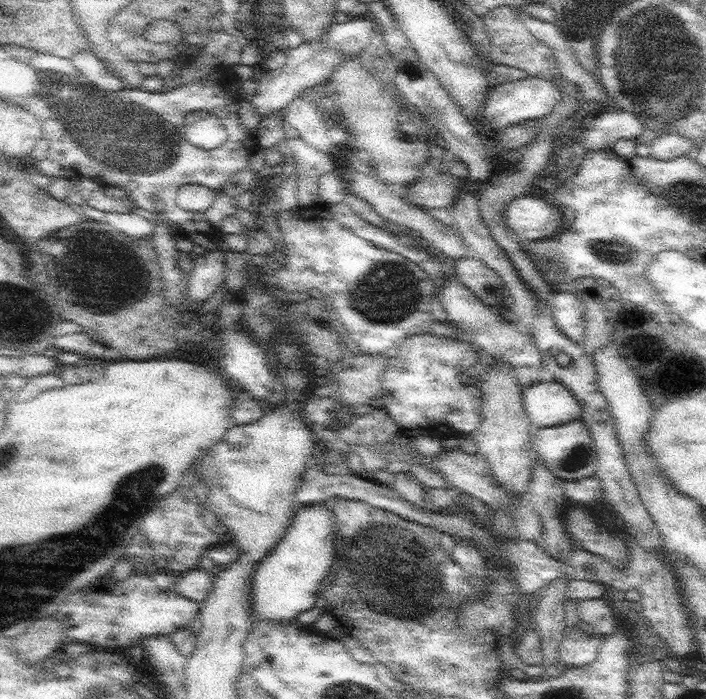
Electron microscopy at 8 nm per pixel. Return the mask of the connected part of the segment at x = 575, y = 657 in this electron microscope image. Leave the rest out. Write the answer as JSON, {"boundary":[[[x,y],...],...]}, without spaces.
{"boundary":[[[581,627],[564,628],[564,638],[560,642],[559,665],[562,667],[586,666],[596,660],[603,637],[586,632]]]}

